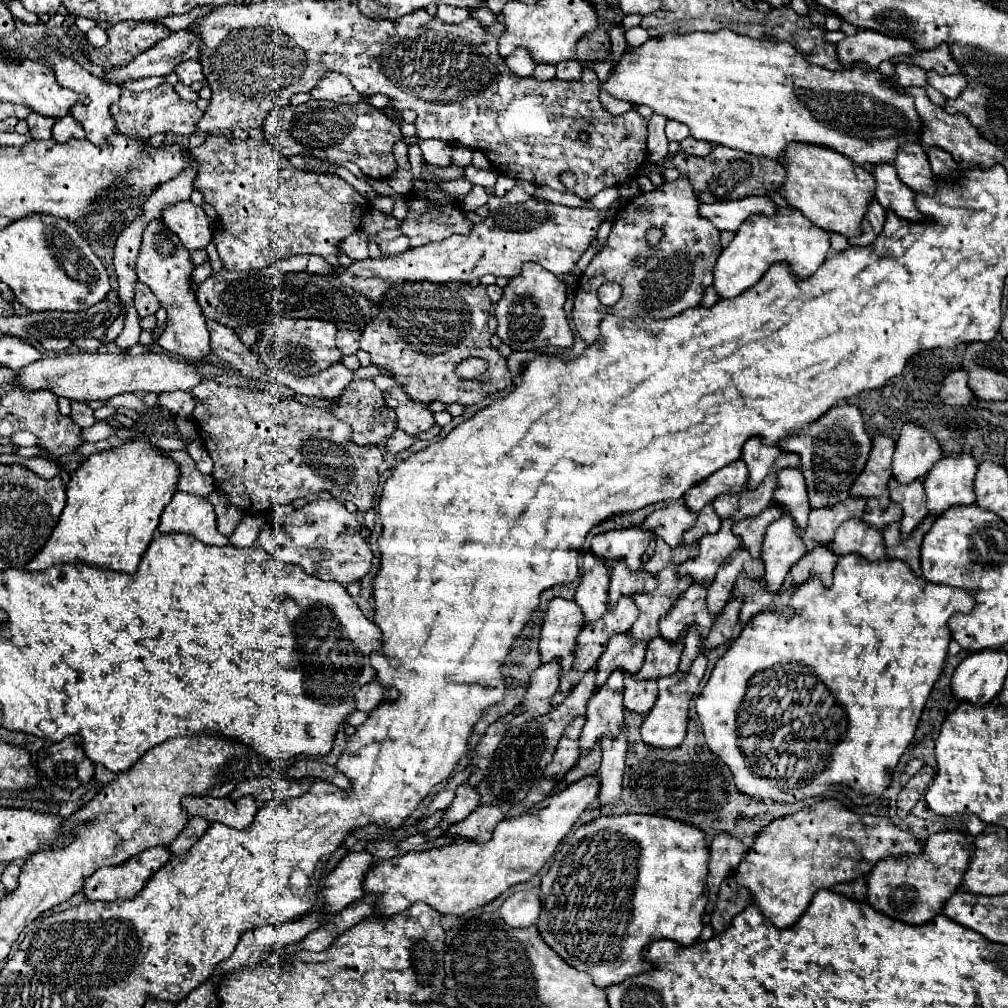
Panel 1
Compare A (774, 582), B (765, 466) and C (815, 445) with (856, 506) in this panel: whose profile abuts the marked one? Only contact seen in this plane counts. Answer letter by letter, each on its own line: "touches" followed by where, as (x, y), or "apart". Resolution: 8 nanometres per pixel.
A: touches (803, 542)
B: apart
C: touches (831, 506)

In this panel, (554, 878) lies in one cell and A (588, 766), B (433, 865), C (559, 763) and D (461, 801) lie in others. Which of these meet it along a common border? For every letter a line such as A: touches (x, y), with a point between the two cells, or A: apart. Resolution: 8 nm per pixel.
A: apart
B: touches (562, 840)
C: apart
D: apart

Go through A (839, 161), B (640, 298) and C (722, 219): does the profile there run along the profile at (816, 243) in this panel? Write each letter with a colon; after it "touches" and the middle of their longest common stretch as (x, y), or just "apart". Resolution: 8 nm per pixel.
A: touches (808, 218)
B: touches (714, 266)
C: touches (758, 214)

